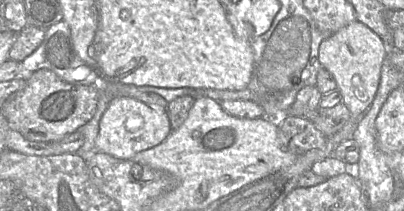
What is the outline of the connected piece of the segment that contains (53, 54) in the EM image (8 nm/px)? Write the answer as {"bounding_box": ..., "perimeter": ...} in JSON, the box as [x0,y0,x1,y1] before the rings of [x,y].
{"bounding_box":[20,20,100,85],"perimeter":[[[64,20],[47,28],[40,45],[20,63],[23,74],[49,69],[73,84],[98,85],[100,78],[97,69],[78,56],[70,28]]]}

